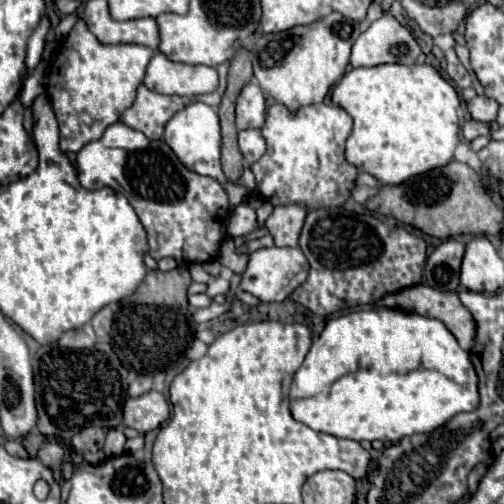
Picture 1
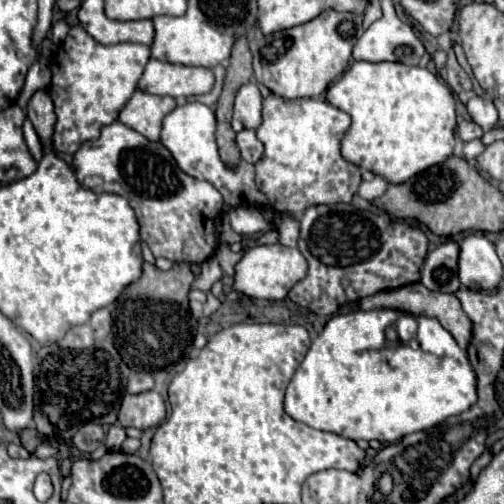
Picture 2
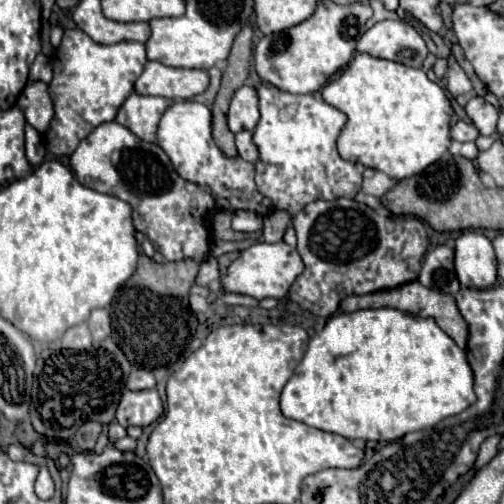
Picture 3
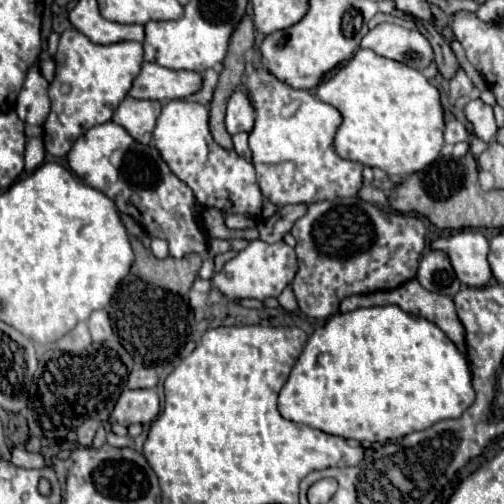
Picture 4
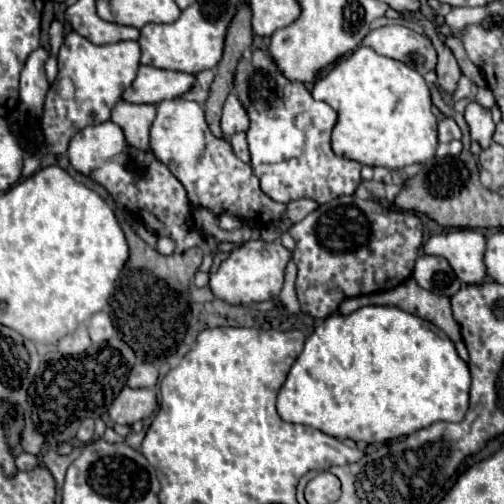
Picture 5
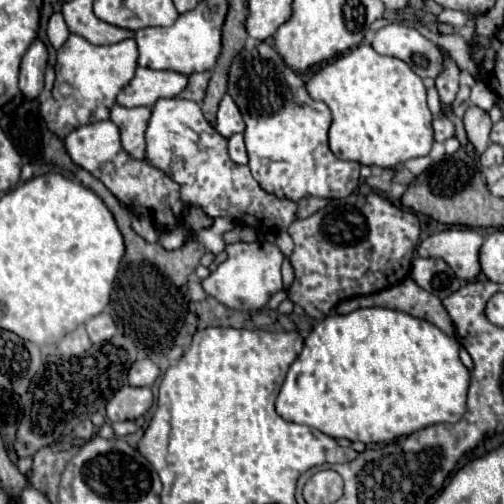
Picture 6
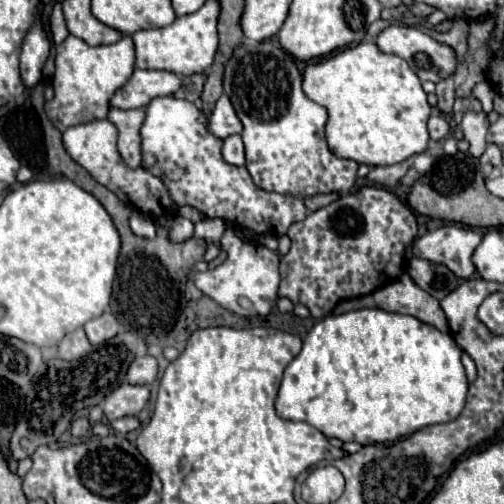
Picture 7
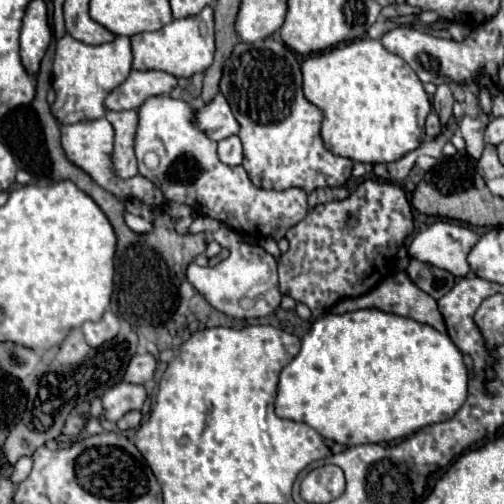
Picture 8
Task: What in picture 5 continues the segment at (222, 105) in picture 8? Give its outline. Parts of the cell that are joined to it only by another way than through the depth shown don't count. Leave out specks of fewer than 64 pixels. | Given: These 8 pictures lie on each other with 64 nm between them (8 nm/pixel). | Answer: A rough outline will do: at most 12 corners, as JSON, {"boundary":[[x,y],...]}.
{"boundary":[[234,92],[222,110],[222,132],[230,138],[248,130],[248,114]]}

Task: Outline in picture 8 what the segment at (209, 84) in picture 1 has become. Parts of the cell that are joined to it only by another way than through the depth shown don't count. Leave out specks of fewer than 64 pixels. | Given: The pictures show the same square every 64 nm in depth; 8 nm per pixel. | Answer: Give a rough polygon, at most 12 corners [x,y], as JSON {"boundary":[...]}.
{"boundary":[[132,70],[104,104],[138,110],[144,100],[170,94],[176,76]]}

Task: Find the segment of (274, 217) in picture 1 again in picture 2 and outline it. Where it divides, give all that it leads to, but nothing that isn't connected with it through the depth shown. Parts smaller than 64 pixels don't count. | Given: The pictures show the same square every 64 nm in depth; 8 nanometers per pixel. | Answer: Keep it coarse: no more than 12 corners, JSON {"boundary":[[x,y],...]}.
{"boundary":[[294,218],[278,222],[278,240],[296,248],[300,222]]}

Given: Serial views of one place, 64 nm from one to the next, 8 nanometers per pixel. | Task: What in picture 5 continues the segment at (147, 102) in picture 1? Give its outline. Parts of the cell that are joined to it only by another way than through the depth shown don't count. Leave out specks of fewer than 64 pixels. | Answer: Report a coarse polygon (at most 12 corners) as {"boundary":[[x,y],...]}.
{"boundary":[[120,100],[112,122],[124,130],[128,144],[148,148],[154,104]]}

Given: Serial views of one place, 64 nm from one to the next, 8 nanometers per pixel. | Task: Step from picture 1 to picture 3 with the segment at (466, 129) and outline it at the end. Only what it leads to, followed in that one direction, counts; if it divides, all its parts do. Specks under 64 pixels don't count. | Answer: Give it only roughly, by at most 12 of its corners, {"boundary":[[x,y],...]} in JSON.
{"boundary":[[454,122],[450,136],[458,142],[476,140],[478,128],[468,122]]}

